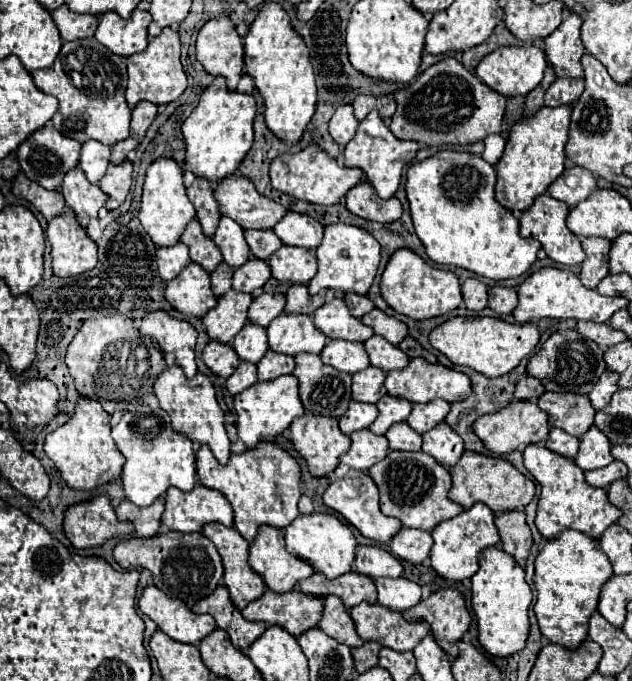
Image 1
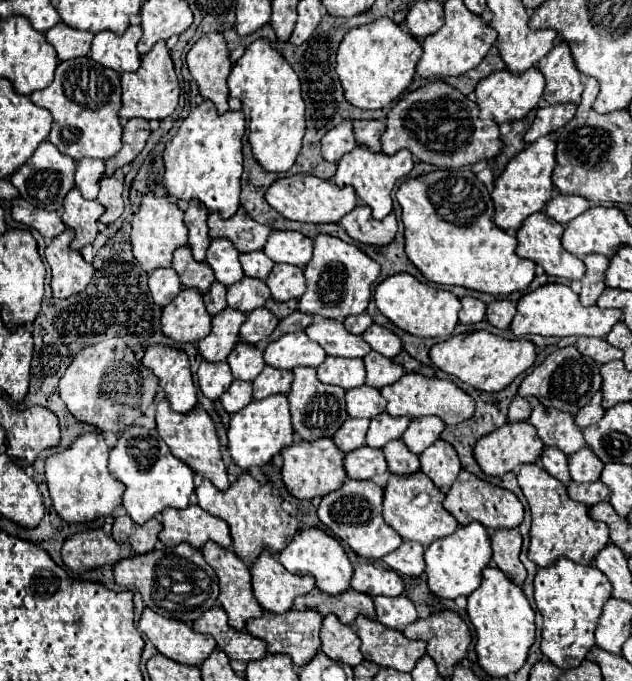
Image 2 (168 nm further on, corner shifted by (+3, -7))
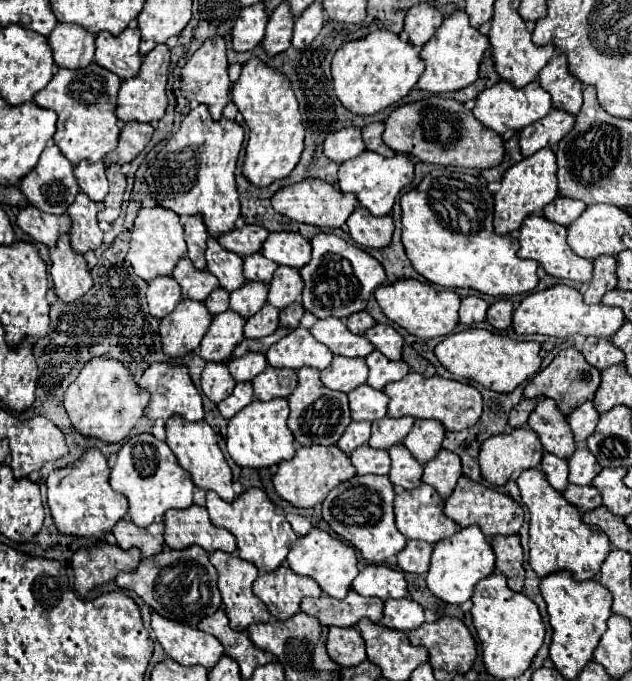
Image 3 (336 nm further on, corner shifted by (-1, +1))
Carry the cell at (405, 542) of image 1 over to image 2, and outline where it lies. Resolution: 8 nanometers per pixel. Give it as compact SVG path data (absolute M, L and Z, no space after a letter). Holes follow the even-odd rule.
M404 541L396 551L388 553L384 561L396 573L418 577L424 571L424 547L414 541Z

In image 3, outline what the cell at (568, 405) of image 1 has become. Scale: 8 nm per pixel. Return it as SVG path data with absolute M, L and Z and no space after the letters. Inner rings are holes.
M542 399L528 419L528 427L538 435L544 451L556 457L570 459L576 443L568 425L568 419L558 411L552 399Z

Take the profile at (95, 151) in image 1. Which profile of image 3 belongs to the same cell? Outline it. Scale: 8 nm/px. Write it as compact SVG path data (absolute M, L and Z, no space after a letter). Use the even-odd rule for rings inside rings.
M80 161L74 167L74 177L78 181L78 187L82 193L86 193L92 201L104 201L108 193L108 181L104 175L104 163L88 163Z

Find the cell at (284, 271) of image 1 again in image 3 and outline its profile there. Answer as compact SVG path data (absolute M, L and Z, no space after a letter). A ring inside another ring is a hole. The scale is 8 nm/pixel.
M278 267L274 273L274 279L270 283L270 291L268 291L268 303L284 309L290 303L300 299L302 293L302 277L296 269L292 267Z

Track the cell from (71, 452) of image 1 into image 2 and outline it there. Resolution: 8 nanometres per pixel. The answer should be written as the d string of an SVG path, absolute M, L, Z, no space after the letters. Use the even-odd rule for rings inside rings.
M90 431L76 437L70 447L56 451L46 459L46 483L50 489L52 505L64 521L92 521L96 517L110 515L114 507L122 503L124 485L120 485L120 481L108 473L108 451L110 447L106 445L102 433Z

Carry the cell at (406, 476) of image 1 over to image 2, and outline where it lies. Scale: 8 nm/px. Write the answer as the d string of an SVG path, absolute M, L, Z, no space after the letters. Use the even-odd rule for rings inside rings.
M416 471L412 477L396 477L390 475L384 487L384 503L382 503L382 517L384 521L406 541L418 541L428 547L432 541L442 539L456 531L458 521L442 507L444 493L424 477L422 471Z

